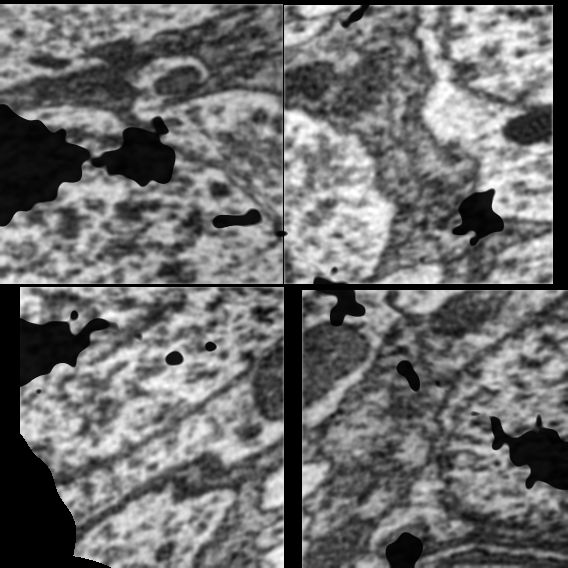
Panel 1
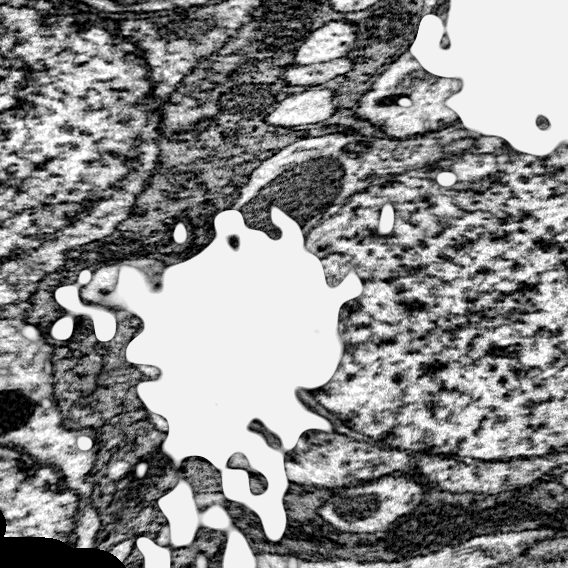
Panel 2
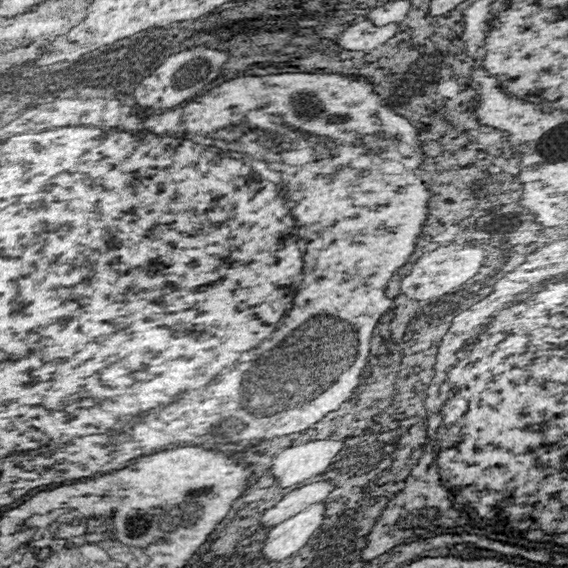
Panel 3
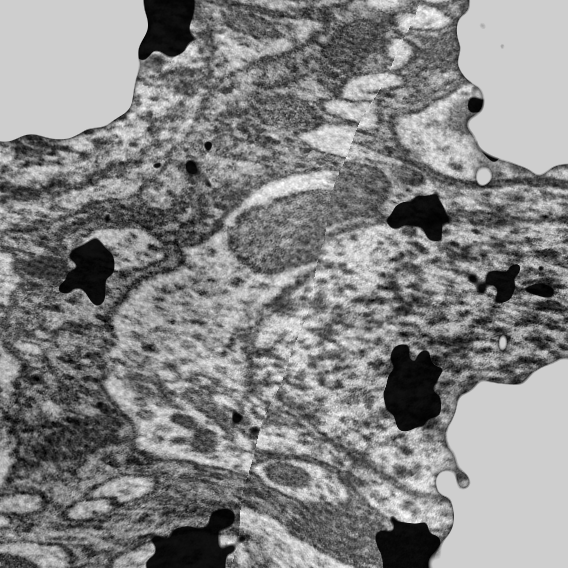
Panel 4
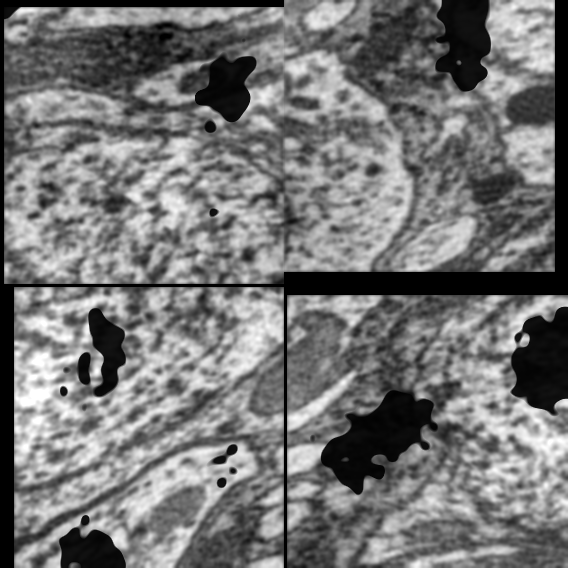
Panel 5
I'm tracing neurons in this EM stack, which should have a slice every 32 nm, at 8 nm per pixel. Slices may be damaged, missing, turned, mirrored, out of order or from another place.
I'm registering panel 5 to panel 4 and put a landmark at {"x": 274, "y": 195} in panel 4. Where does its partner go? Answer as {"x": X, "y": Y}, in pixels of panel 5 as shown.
{"x": 331, "y": 388}

